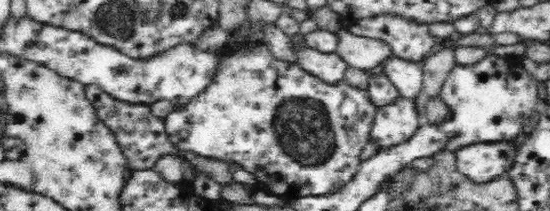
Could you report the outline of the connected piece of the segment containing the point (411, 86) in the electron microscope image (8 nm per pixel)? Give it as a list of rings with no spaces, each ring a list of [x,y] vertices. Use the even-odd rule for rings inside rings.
[[[396,56],[384,62],[384,72],[399,90],[402,98],[418,100],[424,86],[422,62],[407,61]]]

